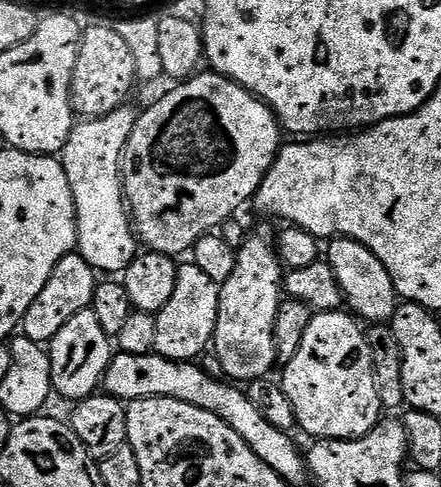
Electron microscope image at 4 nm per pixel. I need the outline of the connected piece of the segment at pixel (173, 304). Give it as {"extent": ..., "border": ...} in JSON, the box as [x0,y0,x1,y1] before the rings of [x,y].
{"extent":[153,261,219,363],"border":[[[193,261],[183,262],[178,268],[178,276],[176,277],[176,289],[172,293],[172,297],[168,301],[168,305],[164,305],[162,311],[156,315],[156,345],[153,354],[163,355],[166,359],[171,359],[177,363],[185,363],[187,361],[197,360],[197,355],[207,354],[208,348],[214,342],[214,330],[216,329],[216,321],[218,320],[218,292],[219,284],[212,281],[212,277],[208,277]]]}

